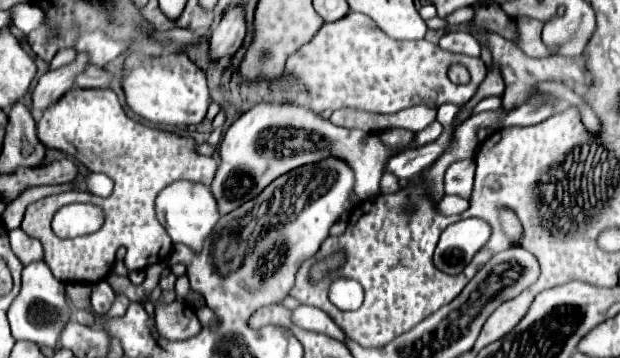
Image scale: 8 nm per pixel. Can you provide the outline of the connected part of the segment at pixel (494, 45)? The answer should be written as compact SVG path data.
M473 32L473 36L489 48L493 62L497 64L497 68L501 70L501 76L505 80L505 94L503 94L503 108L511 110L519 104L523 104L531 94L533 94L533 86L541 80L557 80L557 82L565 82L565 80L575 80L581 84L589 84L589 76L585 74L585 66L579 58L563 58L563 56L549 56L549 58L529 58L523 54L523 50L515 44L509 42L501 36L495 36L491 32Z

